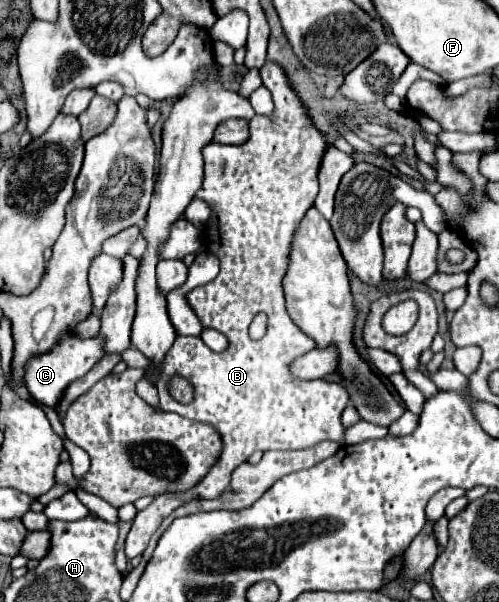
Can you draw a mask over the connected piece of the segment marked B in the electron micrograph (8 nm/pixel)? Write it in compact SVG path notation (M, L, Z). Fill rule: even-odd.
M265 63L263 69L261 69L261 79L263 79L263 85L265 85L265 87L271 91L271 95L273 95L273 103L275 103L273 115L271 115L271 117L253 117L253 119L249 121L249 139L247 139L247 143L243 143L243 145L239 145L239 147L227 147L227 145L221 145L221 143L209 143L209 145L203 147L205 179L203 179L201 189L199 189L197 195L195 195L197 199L205 201L205 203L209 205L209 209L211 209L211 217L209 217L209 221L207 221L207 225L205 225L205 229L203 229L203 237L201 237L201 239L203 239L205 249L211 251L211 253L215 253L215 255L219 257L219 261L221 261L221 271L219 271L219 275L217 275L211 283L201 285L201 287L195 287L195 289L189 291L185 297L187 297L187 303L191 305L191 309L195 311L195 315L199 317L201 325L221 331L221 333L229 339L229 347L227 347L223 353L215 353L215 351L211 351L199 337L177 337L175 343L173 343L173 347L169 349L169 357L163 361L163 379L159 379L159 383L157 383L159 399L161 399L161 411L173 411L173 413L177 413L177 415L181 415L181 417L185 417L185 419L201 421L201 423L207 423L207 425L215 427L215 431L217 431L217 433L221 435L221 439L223 439L223 451L221 451L219 461L211 467L211 471L209 471L195 487L191 487L189 491L183 491L183 493L163 493L163 495L157 495L157 497L153 499L153 503L151 503L147 509L143 509L143 511L137 513L137 517L135 517L135 521L133 521L133 527L131 527L131 531L129 531L129 535L127 535L127 541L125 541L125 555L127 555L127 559L133 559L135 555L139 555L139 553L145 551L145 547L147 547L151 535L157 531L157 527L161 525L161 521L163 521L167 515L171 515L171 511L175 511L175 509L181 507L183 503L189 503L191 499L199 499L199 497L201 497L201 499L215 499L217 495L221 495L223 489L229 487L229 477L231 477L233 469L235 469L237 465L245 463L255 451L267 451L267 449L307 449L307 447L311 447L311 445L315 445L315 443L319 443L319 441L325 441L325 439L331 439L331 441L343 445L341 413L343 413L345 405L349 403L349 393L347 393L345 387L335 385L335 383L331 383L331 381L323 381L323 379L301 381L301 379L295 379L295 377L291 375L291 363L293 363L299 355L305 355L307 351L315 349L315 341L313 341L309 335L305 335L305 333L291 321L291 317L287 315L287 311L285 311L283 287L281 287L281 279L283 279L285 267L287 267L287 255L289 255L291 235L293 235L295 227L299 225L299 221L303 219L305 211L307 211L307 209L313 205L313 201L315 201L315 195L317 195L317 171L319 171L319 163L321 163L321 159L323 159L323 151L327 149L327 143L325 143L325 137L311 125L309 117L305 115L305 109L303 109L301 101L297 99L297 95L293 93L293 89L287 85L287 77L285 77L285 73L283 73L283 69L281 69L279 65L275 65L275 63ZM261 311L267 313L267 317L269 317L269 321L267 321L267 335L265 335L261 341L253 341L253 339L249 337L247 329L249 329L251 319L253 319L257 313L261 313ZM175 375L187 379L187 381L193 385L195 397L193 397L191 403L179 403L179 401L175 401L175 399L171 397L171 393L169 393L169 381L171 381Z

